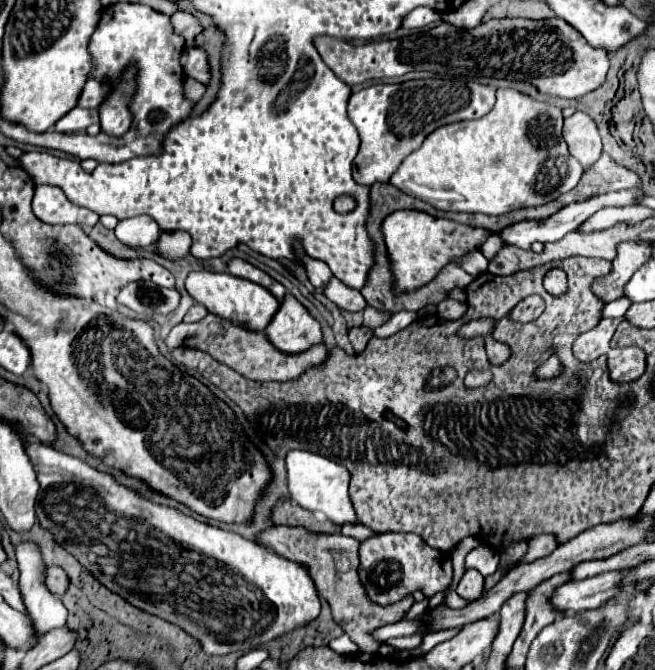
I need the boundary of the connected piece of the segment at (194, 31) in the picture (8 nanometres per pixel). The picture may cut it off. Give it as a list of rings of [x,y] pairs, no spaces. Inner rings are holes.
[[[175,12],[171,16],[171,26],[175,28],[175,32],[179,36],[183,36],[183,40],[193,40],[199,32],[201,32],[201,26],[197,22],[197,18],[193,14],[183,14],[183,12]]]

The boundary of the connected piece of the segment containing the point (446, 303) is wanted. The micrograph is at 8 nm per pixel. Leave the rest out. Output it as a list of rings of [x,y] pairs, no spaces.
[[[443,300],[443,302],[437,304],[437,312],[445,320],[457,320],[457,318],[461,318],[465,314],[465,308],[467,308],[465,304],[453,302],[453,300]]]

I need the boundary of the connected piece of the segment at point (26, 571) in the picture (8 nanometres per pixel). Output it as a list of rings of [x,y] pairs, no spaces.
[[[23,542],[17,544],[15,550],[17,550],[19,570],[21,570],[19,588],[21,588],[23,604],[35,628],[35,638],[41,638],[41,634],[65,626],[67,610],[61,598],[53,596],[43,584],[45,562],[41,560],[37,546],[31,542]]]

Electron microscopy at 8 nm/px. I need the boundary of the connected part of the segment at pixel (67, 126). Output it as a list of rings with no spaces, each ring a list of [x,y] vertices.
[[[73,108],[61,120],[55,122],[53,130],[61,132],[61,134],[75,134],[75,132],[83,132],[87,126],[91,126],[95,122],[99,122],[97,108]]]

